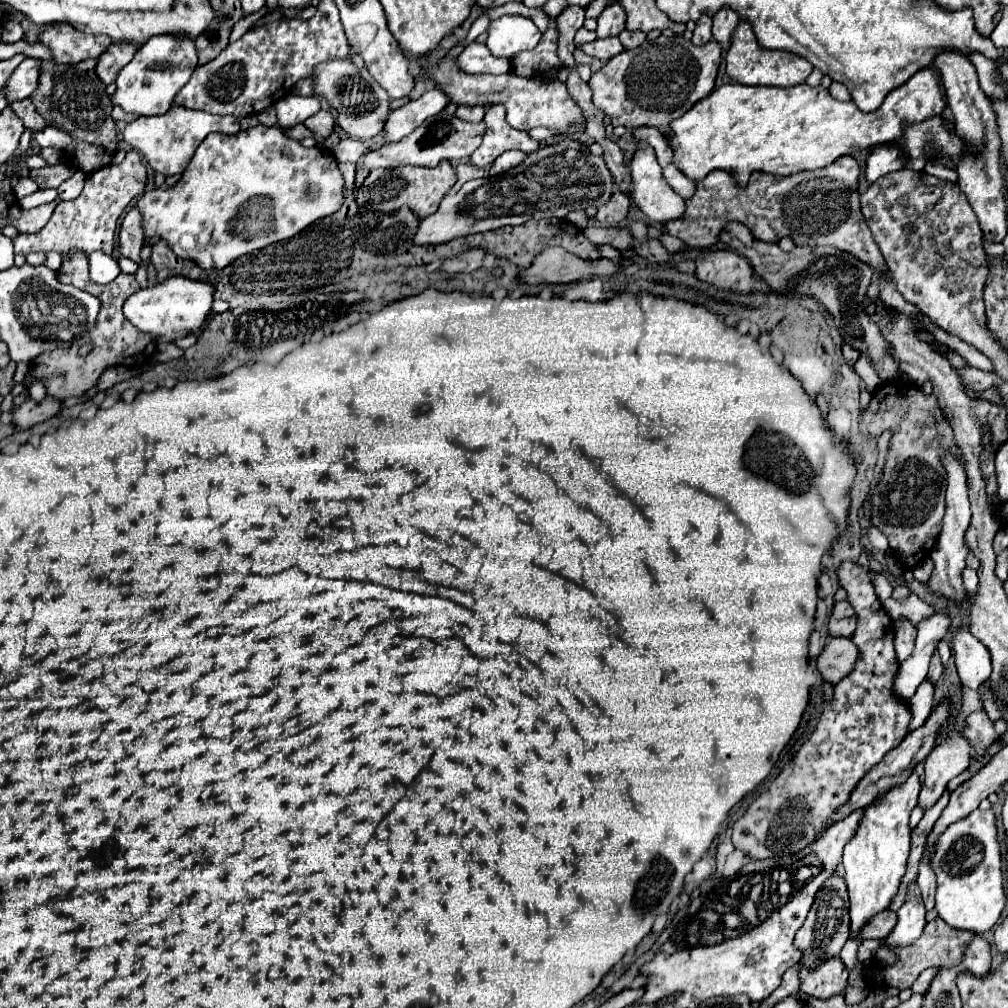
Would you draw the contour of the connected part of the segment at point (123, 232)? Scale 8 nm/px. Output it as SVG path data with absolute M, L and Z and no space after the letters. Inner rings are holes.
M132 208L122 220L118 248L120 248L122 256L132 258L134 262L140 262L142 246L144 246L144 234L140 228L140 212L136 208Z

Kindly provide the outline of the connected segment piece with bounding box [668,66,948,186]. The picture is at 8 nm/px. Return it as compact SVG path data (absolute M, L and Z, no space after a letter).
M926 66L918 70L910 80L908 86L898 86L894 88L882 106L874 112L860 112L858 106L850 102L840 102L830 96L830 92L822 86L808 86L798 84L790 88L770 88L770 86L744 86L738 82L724 84L716 88L710 96L702 98L696 102L686 114L676 118L670 128L674 136L668 138L672 150L674 150L674 164L676 168L688 176L692 182L704 178L704 174L720 168L720 170L732 170L736 174L736 180L744 186L748 182L748 176L754 170L764 170L770 174L780 174L788 176L800 170L816 170L832 164L838 156L850 154L852 150L864 150L874 144L886 144L892 140L904 138L904 130L912 124L924 122L934 116L942 116L946 108L946 98L944 98L944 88L940 86L940 74L932 66Z

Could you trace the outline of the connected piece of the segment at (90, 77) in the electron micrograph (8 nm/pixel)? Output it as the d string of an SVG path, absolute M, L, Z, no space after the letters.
M94 58L78 64L58 64L42 62L40 84L32 94L32 102L38 114L52 126L72 134L72 138L90 142L102 148L104 154L112 154L118 148L116 124L112 120L112 100L106 94L106 84L96 76Z

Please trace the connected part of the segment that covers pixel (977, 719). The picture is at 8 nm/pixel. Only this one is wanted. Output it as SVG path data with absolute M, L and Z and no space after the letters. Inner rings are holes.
M974 712L968 716L966 720L966 728L962 732L972 744L972 756L980 756L988 750L988 746L992 746L998 740L998 734L994 732L992 722L988 720L986 712Z

